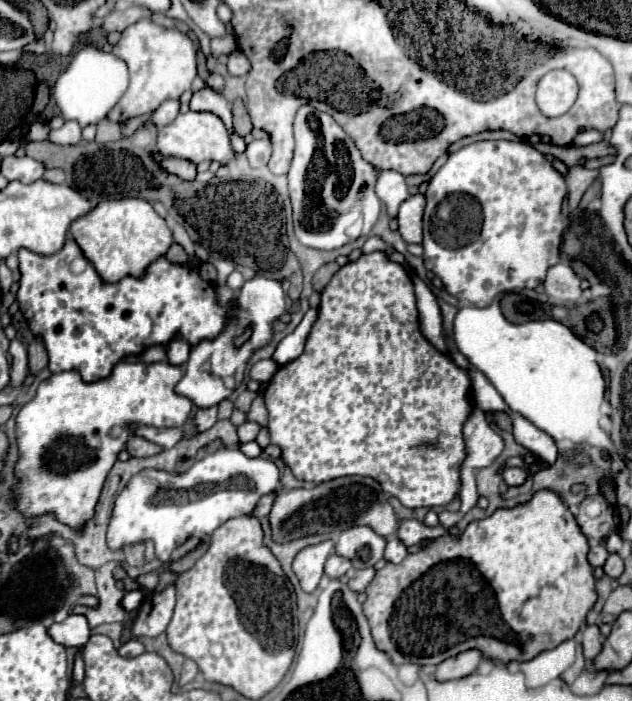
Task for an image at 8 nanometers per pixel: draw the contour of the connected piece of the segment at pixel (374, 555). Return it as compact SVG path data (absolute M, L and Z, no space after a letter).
M350 527L342 531L336 543L336 553L350 559L356 569L372 567L384 557L386 539L376 535L370 527Z

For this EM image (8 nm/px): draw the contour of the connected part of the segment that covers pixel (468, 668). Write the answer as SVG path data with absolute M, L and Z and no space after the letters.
M464 651L452 659L446 659L436 667L434 679L436 681L452 681L452 679L462 679L468 677L476 671L482 655L480 651Z

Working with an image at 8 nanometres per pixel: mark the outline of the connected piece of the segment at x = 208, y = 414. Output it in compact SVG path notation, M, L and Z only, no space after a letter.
M218 406L210 407L210 409L202 409L202 411L196 411L194 415L194 424L198 432L206 431L210 429L217 421Z

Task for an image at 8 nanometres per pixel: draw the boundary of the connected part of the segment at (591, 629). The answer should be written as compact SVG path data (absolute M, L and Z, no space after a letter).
M584 625L582 649L584 649L586 661L592 661L600 653L600 649L602 649L602 635L600 635L600 629L596 625Z

